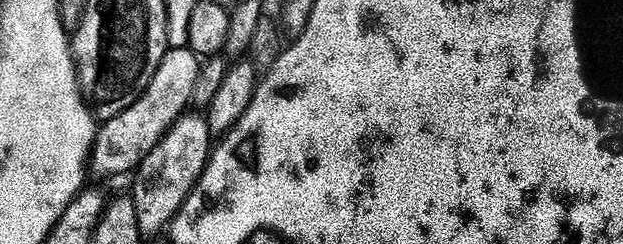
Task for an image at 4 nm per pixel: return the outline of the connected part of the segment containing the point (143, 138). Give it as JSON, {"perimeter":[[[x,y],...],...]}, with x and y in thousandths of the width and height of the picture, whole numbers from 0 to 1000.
{"perimeter":[[[281,189],[268,209],[265,246],[236,369],[204,451],[161,512],[144,643],[144,701],[159,721],[218,701],[276,512],[302,455],[310,406],[313,328],[323,303],[324,266],[324,250],[302,193]]]}

